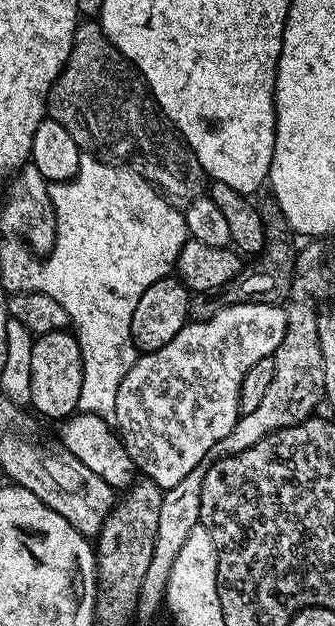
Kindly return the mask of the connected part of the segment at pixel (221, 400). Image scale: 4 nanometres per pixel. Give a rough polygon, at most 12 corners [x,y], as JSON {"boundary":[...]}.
{"boundary":[[280,304],[189,321],[118,384],[115,429],[163,491],[230,436]]}

